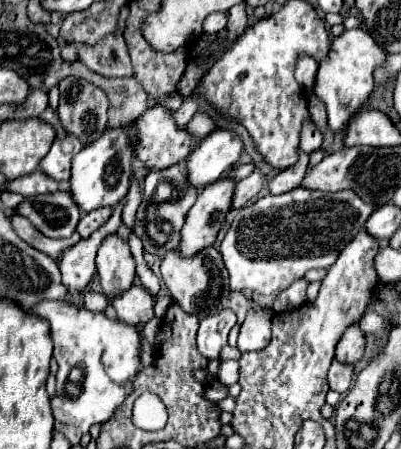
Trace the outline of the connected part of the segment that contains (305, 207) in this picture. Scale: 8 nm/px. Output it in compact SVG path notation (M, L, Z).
M295 187L283 195L265 195L253 205L243 207L233 219L225 239L221 241L221 255L231 277L231 289L249 295L271 295L287 289L293 281L301 279L309 269L327 269L335 263L343 247L363 229L369 215L377 205L361 201L361 197L347 189L339 193L323 193L313 189Z

